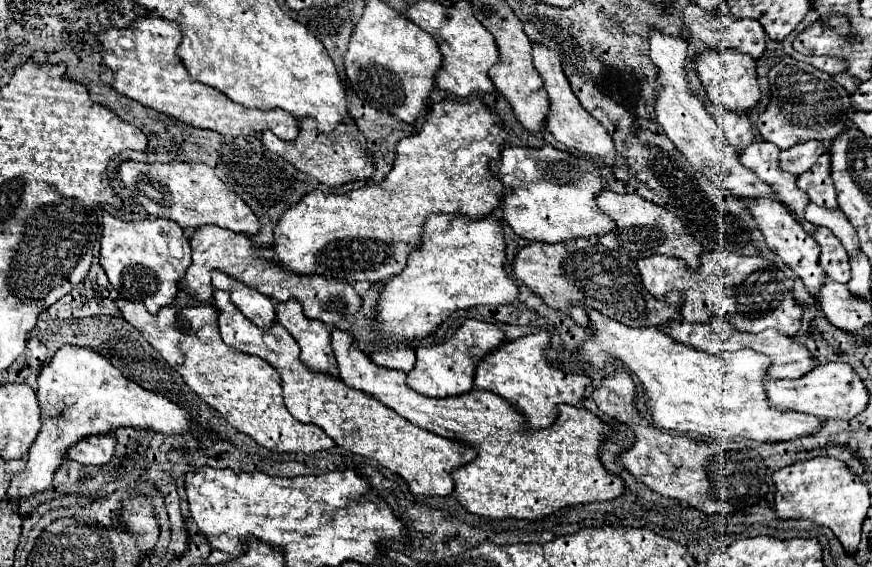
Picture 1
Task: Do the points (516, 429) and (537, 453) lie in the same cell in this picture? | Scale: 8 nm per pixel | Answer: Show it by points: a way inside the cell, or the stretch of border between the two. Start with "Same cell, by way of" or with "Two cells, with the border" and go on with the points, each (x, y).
Same cell, by way of (538, 452)

